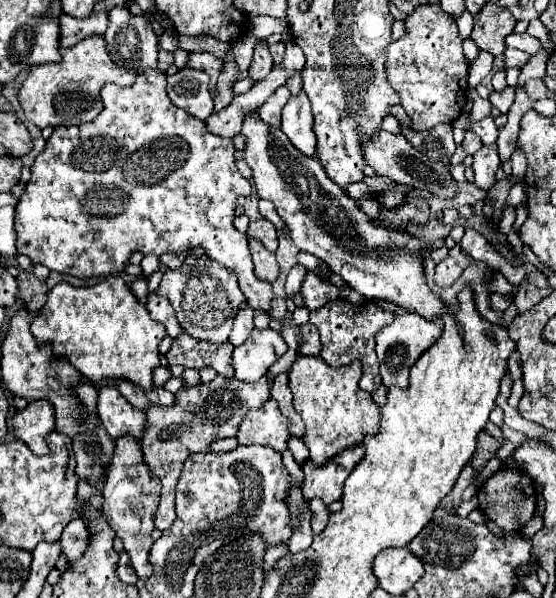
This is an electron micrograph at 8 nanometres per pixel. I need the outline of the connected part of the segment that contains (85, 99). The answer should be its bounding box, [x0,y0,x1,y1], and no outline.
[18,36,136,128]

